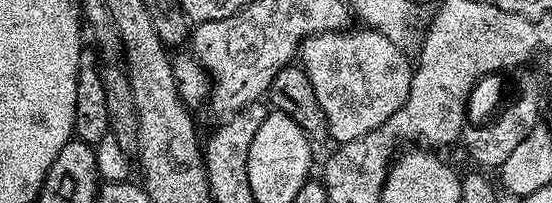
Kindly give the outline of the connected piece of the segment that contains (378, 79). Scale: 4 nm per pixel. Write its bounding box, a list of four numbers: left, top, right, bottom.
[299,29,415,144]

